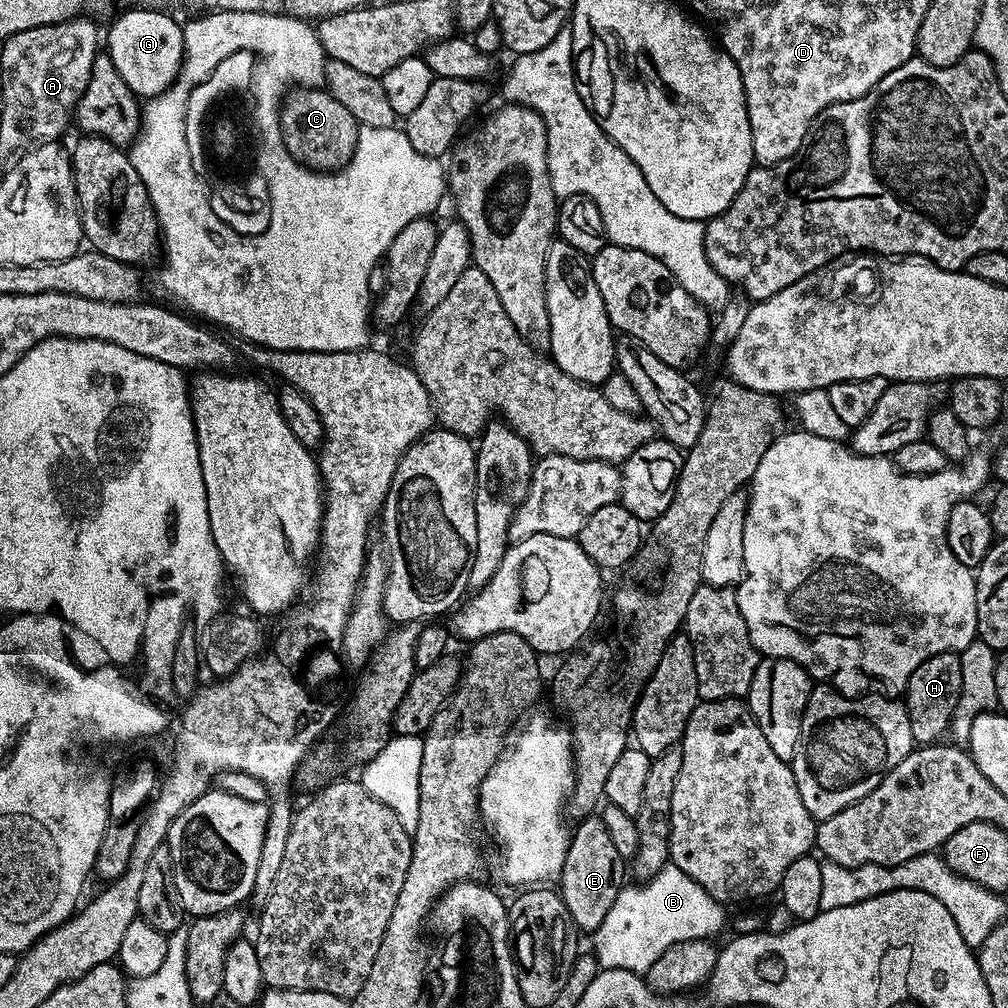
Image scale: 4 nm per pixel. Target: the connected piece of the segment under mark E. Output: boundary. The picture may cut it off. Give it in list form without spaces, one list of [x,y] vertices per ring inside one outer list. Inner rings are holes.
[[[593,814],[579,821],[568,842],[558,891],[566,902],[566,910],[570,910],[570,918],[581,933],[592,934],[598,926],[602,926],[602,918],[606,918],[610,906],[614,906],[614,898],[618,898],[620,889],[625,887],[624,872],[626,876],[626,862],[614,847],[610,830],[606,830],[603,819]]]

